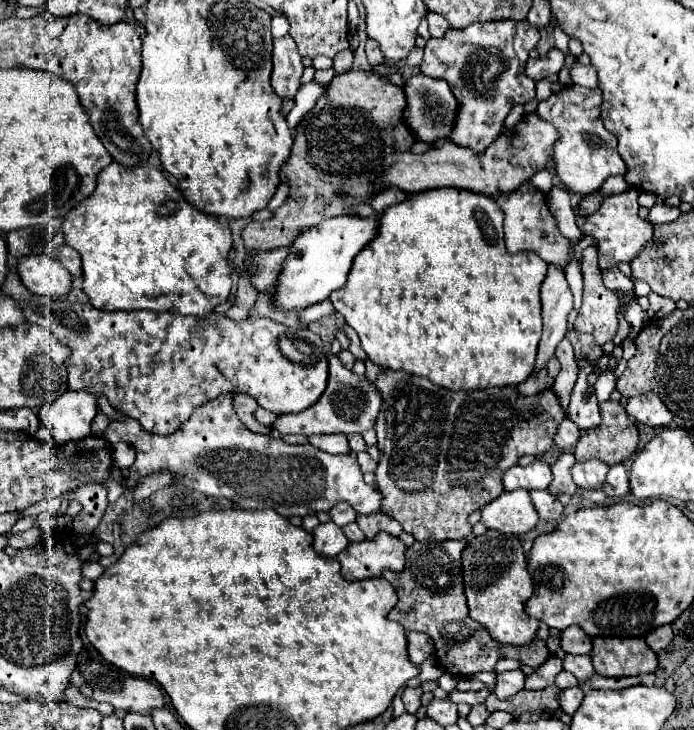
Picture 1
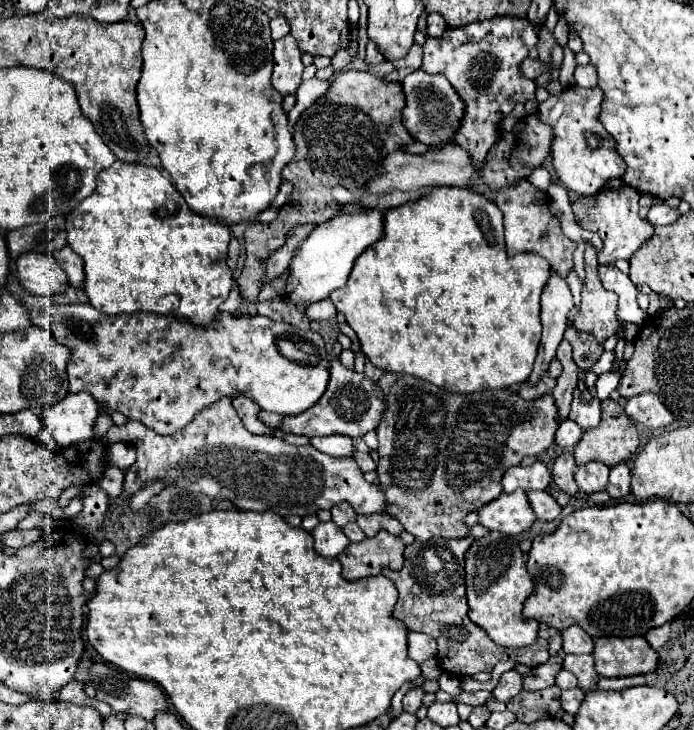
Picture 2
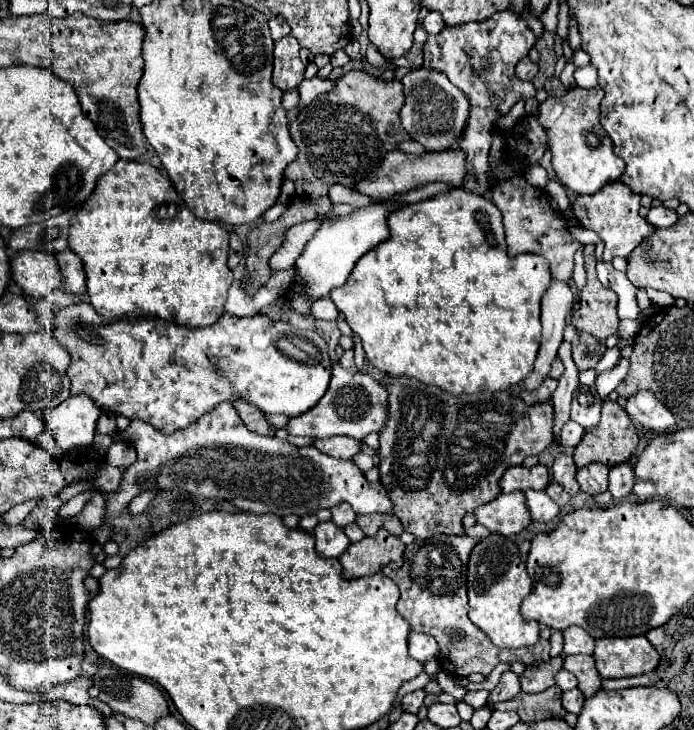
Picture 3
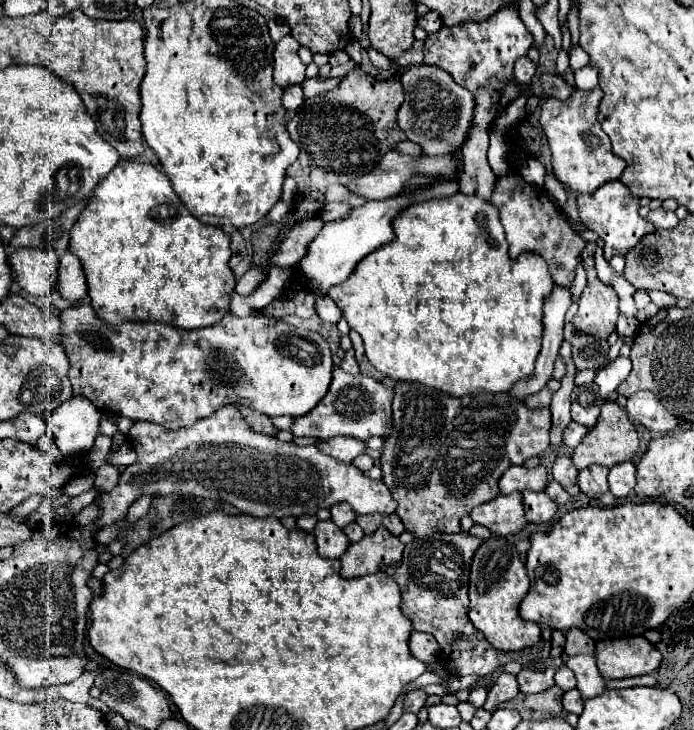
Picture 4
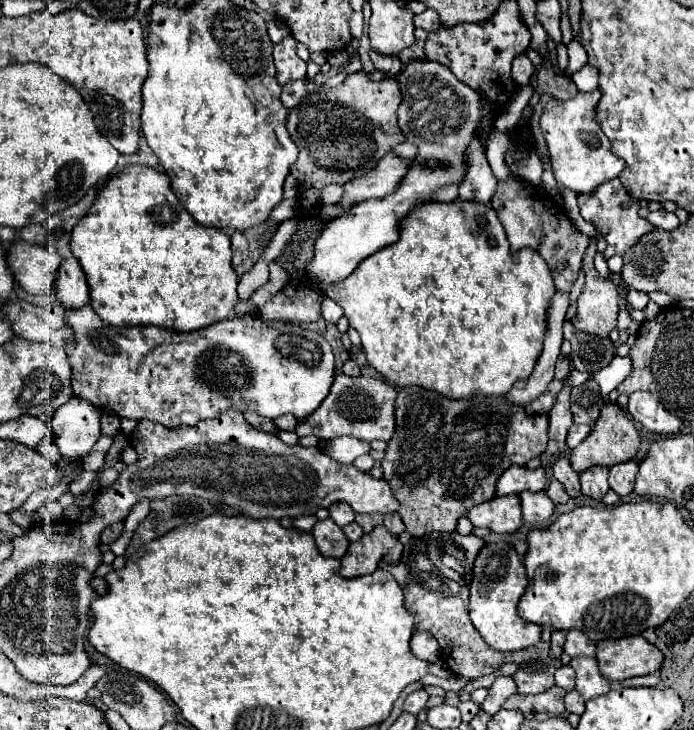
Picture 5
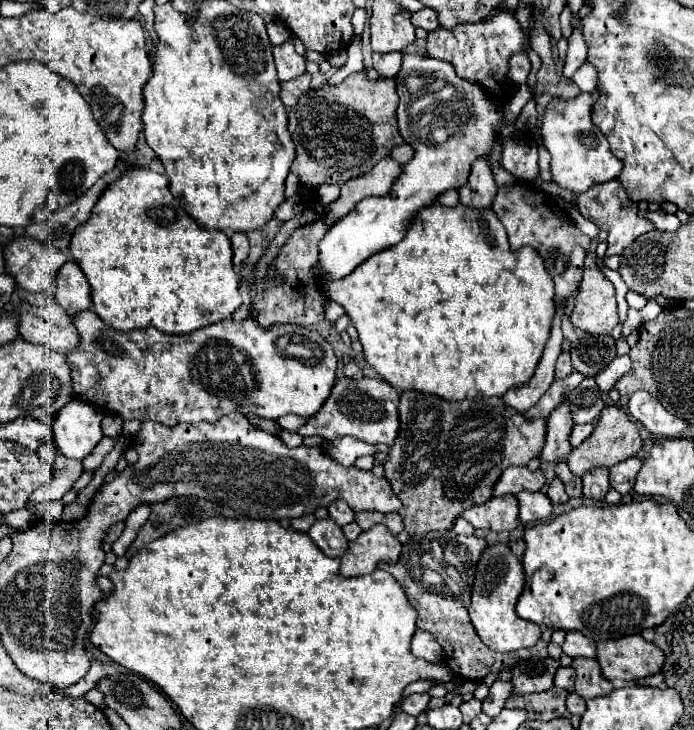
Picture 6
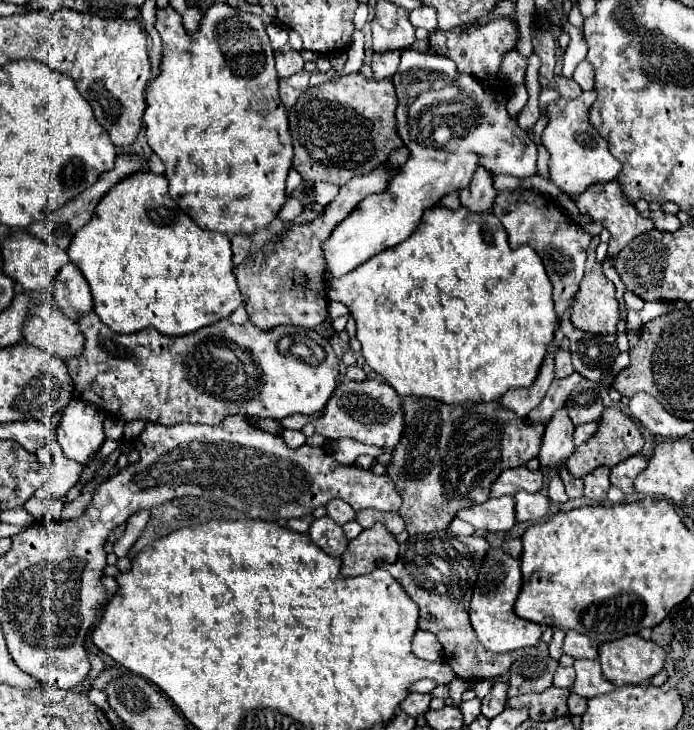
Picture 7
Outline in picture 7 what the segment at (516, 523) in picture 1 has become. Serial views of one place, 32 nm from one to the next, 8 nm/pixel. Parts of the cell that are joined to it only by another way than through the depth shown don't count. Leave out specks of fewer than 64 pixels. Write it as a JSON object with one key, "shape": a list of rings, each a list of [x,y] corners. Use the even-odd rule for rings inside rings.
{"shape":[[[514,496],[490,498],[484,504],[476,504],[458,512],[458,518],[466,520],[474,528],[482,528],[488,532],[508,532],[516,526],[514,506]]]}

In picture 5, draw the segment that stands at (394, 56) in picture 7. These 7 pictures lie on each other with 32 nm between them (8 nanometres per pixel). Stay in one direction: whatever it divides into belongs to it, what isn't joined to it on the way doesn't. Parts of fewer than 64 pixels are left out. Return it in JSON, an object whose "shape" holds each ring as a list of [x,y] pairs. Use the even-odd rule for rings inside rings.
{"shape":[[[370,50],[370,58],[372,58],[374,68],[380,70],[380,72],[386,72],[388,76],[396,76],[402,70],[402,64],[400,64],[398,56],[384,56],[384,54],[378,54],[378,52]]]}

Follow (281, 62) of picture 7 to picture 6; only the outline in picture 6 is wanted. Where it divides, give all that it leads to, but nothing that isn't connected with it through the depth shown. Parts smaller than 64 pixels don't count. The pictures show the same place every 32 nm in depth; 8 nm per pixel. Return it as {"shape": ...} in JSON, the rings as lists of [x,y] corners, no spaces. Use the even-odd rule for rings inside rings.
{"shape":[[[288,38],[280,46],[274,46],[274,60],[276,60],[276,70],[278,70],[278,82],[292,80],[306,72],[306,60],[296,54],[292,38]]]}

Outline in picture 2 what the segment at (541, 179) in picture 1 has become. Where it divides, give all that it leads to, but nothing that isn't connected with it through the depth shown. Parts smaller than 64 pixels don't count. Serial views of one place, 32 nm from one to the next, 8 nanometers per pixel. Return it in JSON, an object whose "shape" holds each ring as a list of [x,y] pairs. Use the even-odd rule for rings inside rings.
{"shape":[[[536,168],[532,174],[530,174],[530,184],[534,184],[536,188],[540,188],[540,190],[548,190],[548,186],[550,186],[550,174],[548,174],[548,170],[544,170],[544,168]]]}

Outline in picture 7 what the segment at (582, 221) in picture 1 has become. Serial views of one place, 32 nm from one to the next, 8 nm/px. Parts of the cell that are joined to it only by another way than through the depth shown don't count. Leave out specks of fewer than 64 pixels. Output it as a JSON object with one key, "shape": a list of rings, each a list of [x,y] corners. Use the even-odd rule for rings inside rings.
{"shape":[[[608,182],[608,184],[594,184],[592,188],[584,190],[578,198],[576,198],[576,206],[582,214],[588,214],[594,222],[602,224],[608,232],[610,232],[610,246],[608,246],[608,256],[618,254],[632,238],[636,238],[638,234],[644,234],[648,230],[654,228],[650,218],[642,218],[636,210],[634,204],[630,204],[624,196],[624,192],[620,192],[620,184],[618,182]]]}

